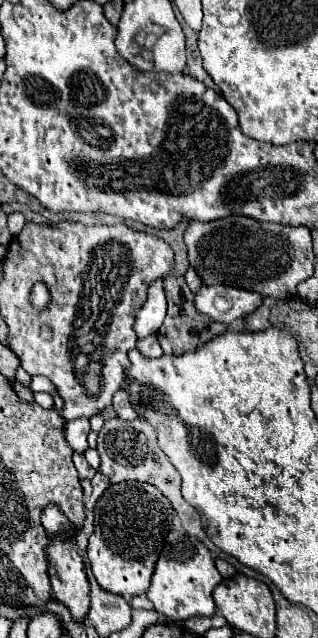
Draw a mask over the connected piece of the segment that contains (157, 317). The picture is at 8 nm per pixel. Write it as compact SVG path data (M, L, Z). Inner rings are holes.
M155 279L151 287L147 289L147 301L139 309L139 315L135 319L135 335L137 339L143 339L147 335L153 335L157 327L163 323L167 311L167 301L163 293L163 279Z

